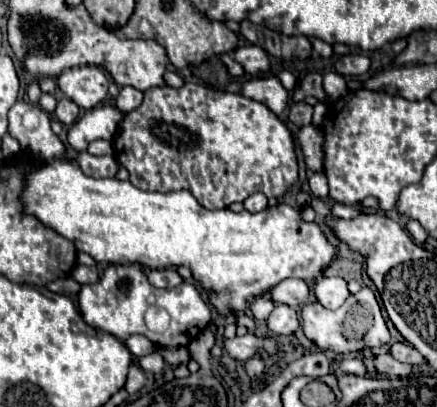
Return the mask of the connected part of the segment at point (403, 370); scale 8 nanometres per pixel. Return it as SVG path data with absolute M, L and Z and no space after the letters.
M381 354L375 358L375 366L379 372L387 374L387 376L411 376L413 366L411 364L403 364L397 362L391 354Z

